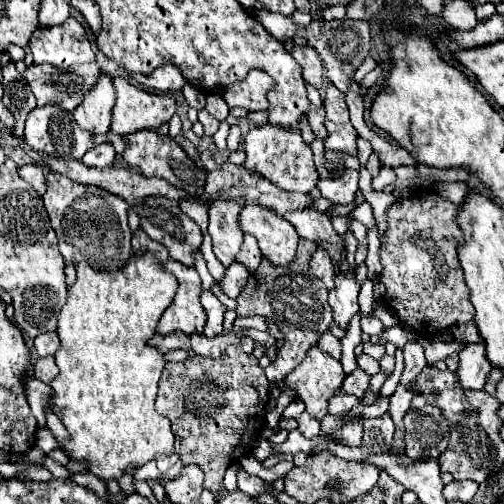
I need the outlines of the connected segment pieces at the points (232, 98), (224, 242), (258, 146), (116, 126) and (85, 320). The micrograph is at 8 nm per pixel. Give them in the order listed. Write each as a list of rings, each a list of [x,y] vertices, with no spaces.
[[[250,71],[248,79],[242,83],[232,83],[224,93],[228,107],[246,107],[250,111],[266,111],[266,91],[272,87],[270,75],[264,71]]]
[[[216,199],[210,205],[210,225],[208,233],[212,237],[214,253],[222,261],[224,267],[234,263],[238,255],[238,247],[242,245],[242,231],[238,225],[238,213],[244,207],[242,199]]]
[[[270,123],[256,125],[244,137],[244,147],[246,147],[244,167],[250,167],[250,171],[258,171],[260,175],[264,175],[268,181],[272,181],[280,189],[308,193],[320,179],[310,147],[302,141],[300,133],[294,129],[276,127]]]
[[[116,77],[112,83],[116,89],[116,103],[112,107],[112,123],[110,123],[112,133],[132,135],[132,133],[142,131],[142,129],[158,129],[162,123],[168,123],[176,111],[174,97],[148,93],[148,91],[132,85],[126,77]]]
[[[150,253],[132,257],[130,263],[128,263],[122,271],[104,271],[104,273],[100,273],[100,271],[94,271],[88,263],[80,263],[80,265],[76,267],[76,271],[78,271],[78,279],[76,279],[76,283],[68,289],[68,301],[66,301],[66,305],[62,307],[60,319],[58,319],[58,335],[60,335],[62,345],[60,345],[60,349],[56,351],[56,365],[58,365],[60,373],[58,373],[58,375],[54,377],[54,381],[50,383],[50,387],[52,387],[50,407],[52,407],[52,411],[60,417],[60,421],[64,423],[64,427],[66,427],[68,433],[70,433],[68,439],[58,441],[58,445],[66,451],[66,455],[70,457],[70,461],[72,461],[72,463],[82,463],[82,461],[84,461],[84,463],[88,465],[88,473],[96,475],[96,477],[102,479],[102,481],[110,481],[110,479],[116,479],[116,481],[118,481],[128,469],[138,469],[138,467],[142,467],[142,465],[146,465],[146,463],[150,463],[150,461],[156,461],[158,457],[166,457],[166,455],[172,455],[172,453],[174,453],[174,433],[172,433],[172,429],[170,429],[170,421],[168,421],[164,415],[160,415],[160,413],[156,411],[156,407],[154,407],[156,393],[158,393],[158,381],[160,381],[160,375],[162,375],[162,371],[164,371],[166,361],[164,361],[164,357],[162,357],[160,351],[154,351],[152,347],[146,347],[146,339],[150,339],[150,335],[154,335],[156,323],[158,323],[158,319],[162,317],[162,313],[166,311],[166,307],[170,305],[170,301],[172,301],[172,297],[174,297],[174,291],[176,291],[176,287],[178,287],[178,281],[176,281],[170,273],[162,271],[162,265],[160,265]]]

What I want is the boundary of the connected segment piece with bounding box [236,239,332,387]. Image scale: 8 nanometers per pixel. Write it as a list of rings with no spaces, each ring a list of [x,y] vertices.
[[[300,239],[296,257],[288,265],[274,265],[266,257],[262,257],[260,267],[250,275],[246,287],[236,297],[238,301],[236,313],[240,317],[250,317],[250,315],[270,317],[278,323],[280,331],[284,333],[284,343],[276,355],[276,361],[270,367],[266,367],[268,381],[278,387],[284,385],[286,375],[302,363],[308,347],[312,347],[312,343],[318,341],[320,335],[326,333],[332,323],[332,307],[328,305],[326,299],[328,289],[320,279],[310,277],[308,273],[308,261],[314,251],[316,251],[316,243],[308,239]]]

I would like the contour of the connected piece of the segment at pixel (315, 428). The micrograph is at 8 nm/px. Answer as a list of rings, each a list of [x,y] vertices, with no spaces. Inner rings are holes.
[[[306,411],[298,417],[298,429],[302,431],[304,437],[316,437],[320,433],[320,427],[322,427],[322,421],[308,415]]]

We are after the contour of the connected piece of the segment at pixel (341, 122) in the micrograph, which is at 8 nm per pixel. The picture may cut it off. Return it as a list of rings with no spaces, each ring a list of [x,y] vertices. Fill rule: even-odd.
[[[334,85],[326,87],[324,95],[324,109],[326,109],[326,119],[324,127],[328,131],[328,137],[324,139],[326,149],[340,149],[350,155],[356,155],[356,139],[358,133],[350,123],[348,107],[344,101],[344,93],[338,91]]]

